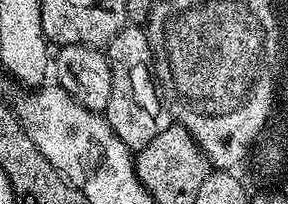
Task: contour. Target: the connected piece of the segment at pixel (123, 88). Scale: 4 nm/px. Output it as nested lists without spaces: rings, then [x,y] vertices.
[[[125,25],[110,43],[106,44],[105,54],[111,66],[111,96],[105,112],[107,123],[113,133],[132,152],[139,152],[142,147],[149,145],[153,137],[161,129],[161,123],[150,119],[147,115],[139,115],[139,107],[135,104],[135,86],[147,79],[147,67],[152,66],[151,47],[147,44],[147,33],[142,26]]]

